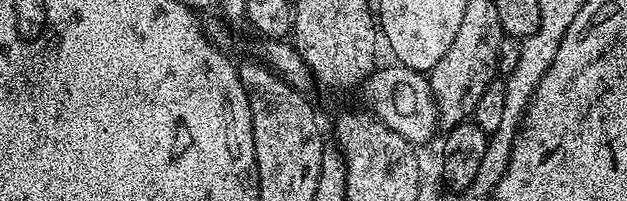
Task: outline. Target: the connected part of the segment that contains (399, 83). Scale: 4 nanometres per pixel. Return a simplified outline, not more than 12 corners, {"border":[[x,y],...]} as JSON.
{"border":[[395,62],[364,81],[367,107],[423,146],[438,132],[432,81]]}

